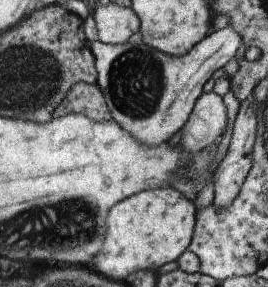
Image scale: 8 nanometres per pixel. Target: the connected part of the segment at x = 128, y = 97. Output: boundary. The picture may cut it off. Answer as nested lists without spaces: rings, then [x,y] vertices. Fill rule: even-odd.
[[[230,26],[219,31],[212,30],[194,48],[191,48],[186,54],[178,56],[163,53],[144,43],[140,46],[131,43],[111,45],[98,40],[90,45],[95,58],[96,84],[104,93],[112,119],[121,124],[124,130],[133,134],[134,138],[137,138],[141,143],[156,146],[160,143],[168,143],[170,138],[188,122],[198,97],[203,93],[202,87],[210,80],[216,70],[223,68],[236,56],[241,45],[241,37],[238,31]]]

